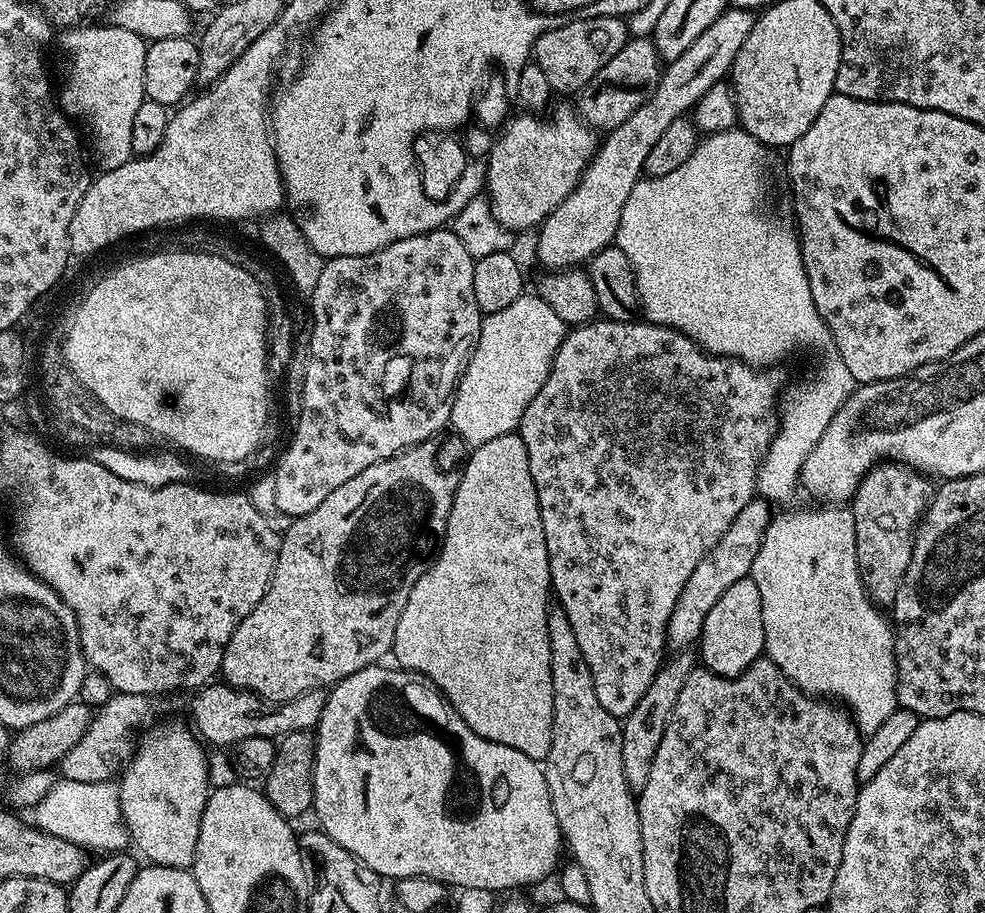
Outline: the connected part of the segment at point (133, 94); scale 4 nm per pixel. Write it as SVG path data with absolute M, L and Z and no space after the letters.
M72 26L60 44L68 55L68 81L58 88L60 111L77 125L88 127L101 169L117 168L133 159L131 134L138 106L145 100L148 44L130 30L103 26Z

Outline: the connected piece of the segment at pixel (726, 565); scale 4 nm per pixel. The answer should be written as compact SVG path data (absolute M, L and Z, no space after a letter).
M753 498L742 508L742 514L734 518L734 522L730 524L730 530L726 530L726 534L722 534L722 538L705 554L702 562L694 566L694 574L690 574L674 606L674 614L670 614L667 642L669 649L691 649L700 639L700 631L706 622L706 614L710 614L714 602L718 602L718 598L722 598L722 594L726 594L726 590L734 586L734 582L751 577L754 558L758 555L762 538L768 529L770 519L768 508L770 508L769 501L763 498Z

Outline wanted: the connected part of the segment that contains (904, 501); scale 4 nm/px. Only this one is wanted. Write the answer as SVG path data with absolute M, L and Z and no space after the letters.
M881 462L862 478L850 507L857 538L857 564L869 599L877 606L891 606L898 598L898 586L910 566L912 542L921 519L932 503L934 484L923 472L899 462Z

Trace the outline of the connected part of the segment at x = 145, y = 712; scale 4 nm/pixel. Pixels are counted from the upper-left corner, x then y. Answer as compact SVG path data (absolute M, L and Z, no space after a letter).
M112 695L105 704L99 705L86 734L78 738L78 746L74 746L70 754L60 759L59 775L65 780L87 784L106 784L119 777L134 755L134 740L132 744L128 735L131 734L132 728L143 729L149 723L147 720L152 716L152 704L153 701L146 696Z

